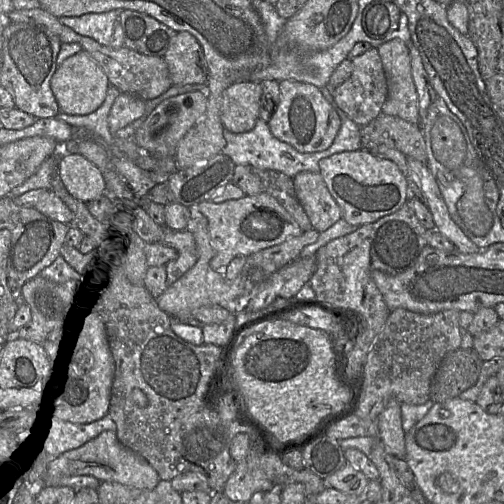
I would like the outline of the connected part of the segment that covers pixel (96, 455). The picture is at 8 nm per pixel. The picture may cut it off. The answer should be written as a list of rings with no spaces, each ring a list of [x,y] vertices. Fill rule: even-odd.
[[[104,431],[81,447],[67,452],[61,459],[47,464],[48,476],[92,476],[100,482],[117,482],[126,486],[154,490],[161,480],[157,471],[138,453],[125,447],[116,432]]]

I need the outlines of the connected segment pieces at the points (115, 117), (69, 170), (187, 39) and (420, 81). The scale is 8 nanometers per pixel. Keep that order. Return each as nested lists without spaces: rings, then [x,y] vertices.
[[[119,93],[115,98],[108,123],[112,134],[130,125],[147,114],[147,101],[129,93]]]
[[[81,154],[63,155],[58,175],[70,195],[85,204],[106,195],[103,173]]]
[[[178,32],[163,56],[173,86],[207,85],[208,70],[202,47],[189,32]]]
[[[410,43],[407,46],[411,57],[412,76],[418,94],[418,109],[421,127],[421,121],[426,117],[429,107],[435,102],[438,95],[434,90],[429,79],[429,75],[423,66],[418,50],[413,43]]]

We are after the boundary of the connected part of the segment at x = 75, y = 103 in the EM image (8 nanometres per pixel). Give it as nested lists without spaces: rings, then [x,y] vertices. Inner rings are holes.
[[[84,50],[59,65],[51,79],[51,89],[60,111],[71,115],[86,115],[97,110],[104,102],[109,86],[108,77],[101,66]]]

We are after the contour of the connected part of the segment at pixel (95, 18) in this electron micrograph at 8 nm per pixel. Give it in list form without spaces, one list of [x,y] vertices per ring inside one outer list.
[[[123,9],[87,13],[81,16],[60,17],[59,20],[76,33],[90,37],[102,45],[109,46],[121,10]]]

